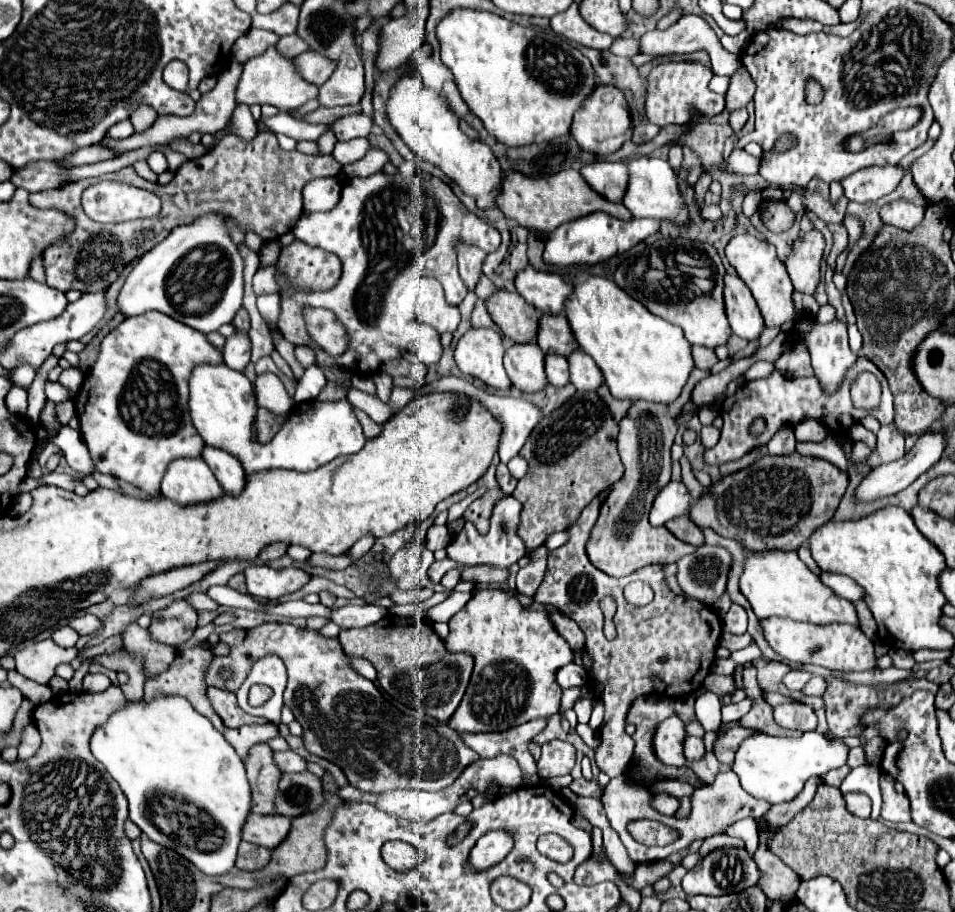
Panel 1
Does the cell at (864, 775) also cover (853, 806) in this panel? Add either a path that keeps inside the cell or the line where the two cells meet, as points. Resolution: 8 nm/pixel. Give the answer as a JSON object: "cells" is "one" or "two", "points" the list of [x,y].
{"cells":"two","points":[[844,795],[848,794],[849,792],[860,792],[867,794],[867,796],[869,796],[872,802],[872,815],[870,815],[870,817]]}

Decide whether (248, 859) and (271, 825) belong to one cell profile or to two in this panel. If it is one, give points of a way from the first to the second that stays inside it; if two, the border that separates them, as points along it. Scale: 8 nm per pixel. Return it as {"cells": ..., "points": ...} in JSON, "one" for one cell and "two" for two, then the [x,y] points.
{"cells":"two","points":[[242,841],[248,842],[249,844],[255,844],[255,846],[267,848],[267,850],[272,851]]}

